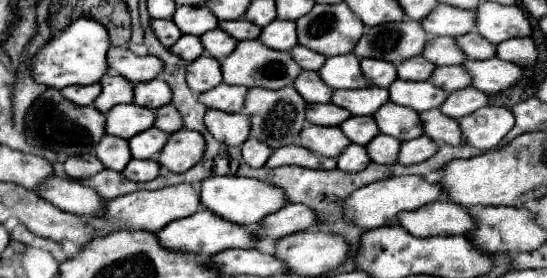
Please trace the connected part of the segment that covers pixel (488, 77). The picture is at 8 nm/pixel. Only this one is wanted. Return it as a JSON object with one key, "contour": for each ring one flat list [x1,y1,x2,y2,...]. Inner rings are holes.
{"contour":[[488,58,488,60,480,60,480,62,466,60,462,66,472,76,472,86,486,94,506,90,522,78,520,66,500,62,498,58]]}

